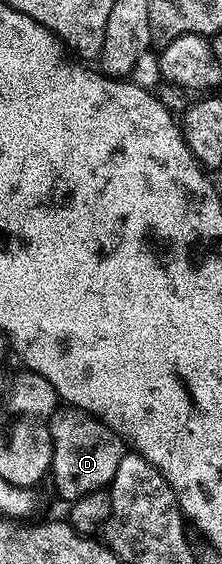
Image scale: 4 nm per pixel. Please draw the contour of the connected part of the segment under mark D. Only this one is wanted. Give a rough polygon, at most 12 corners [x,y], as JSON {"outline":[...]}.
{"outline":[[83,409],[50,417],[49,476],[66,503],[106,489],[128,455]]}

